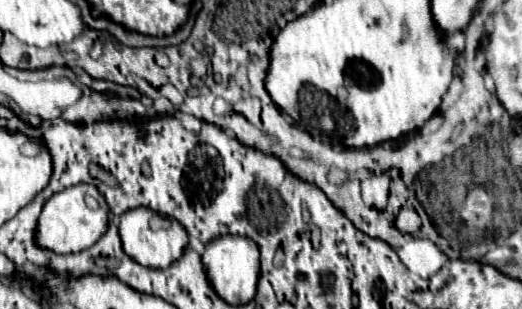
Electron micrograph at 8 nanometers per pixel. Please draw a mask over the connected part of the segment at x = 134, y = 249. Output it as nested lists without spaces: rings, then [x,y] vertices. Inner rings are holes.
[[[139,207],[123,213],[119,221],[119,235],[123,241],[125,253],[131,255],[137,263],[153,269],[165,269],[169,267],[169,263],[175,263],[177,259],[181,259],[189,243],[189,235],[181,227],[181,223],[177,223],[177,219],[149,211],[147,207]]]

